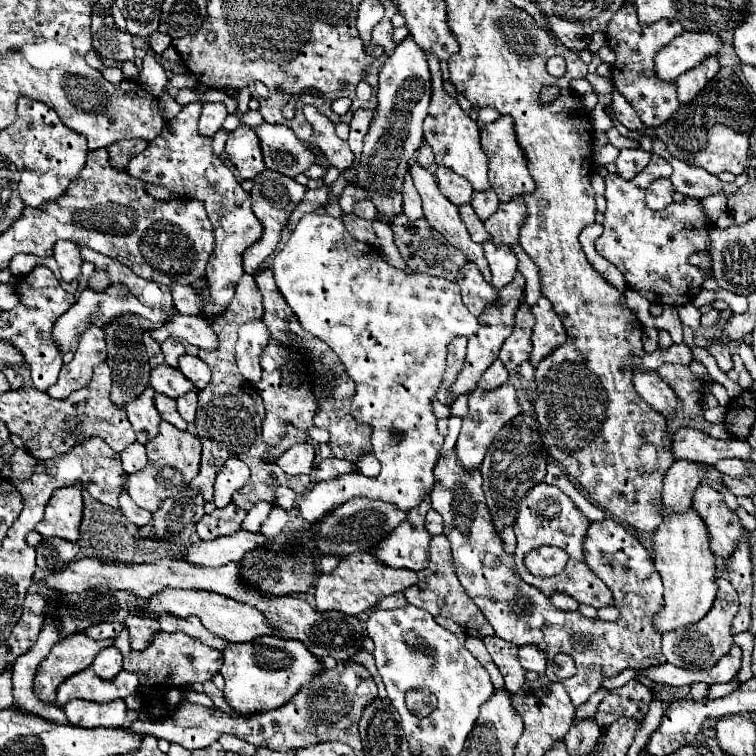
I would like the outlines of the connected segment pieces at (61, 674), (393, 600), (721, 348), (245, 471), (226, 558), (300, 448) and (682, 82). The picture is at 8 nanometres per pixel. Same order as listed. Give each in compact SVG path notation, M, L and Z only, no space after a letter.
M83 633L59 639L51 653L43 659L33 679L33 691L43 703L55 703L57 687L71 675L91 667L95 655L113 645L113 639L93 641Z
M397 593L397 595L391 595L391 597L381 599L381 601L375 605L375 609L397 609L397 607L405 607L405 605L407 605L405 595Z
M713 339L713 341L709 341L709 353L717 359L717 365L719 365L719 369L723 371L723 373L727 373L727 371L731 371L733 369L733 361L731 361L731 349L729 349L729 345L727 343L721 343L719 339Z
M229 459L219 471L217 481L215 481L215 499L213 499L215 505L219 509L229 505L233 491L243 487L247 479L249 479L249 467L245 467L241 459Z
M235 531L233 535L221 539L197 541L189 545L181 559L201 567L221 567L227 563L239 563L247 551L253 551L261 545L269 545L269 541L261 533Z
M311 443L293 445L277 459L277 465L287 475L309 475L315 467L315 447Z
M709 55L703 63L685 71L683 75L679 75L679 79L677 79L679 101L689 103L689 99L693 99L693 95L697 95L707 85L707 81L715 77L717 71L719 71L717 55Z

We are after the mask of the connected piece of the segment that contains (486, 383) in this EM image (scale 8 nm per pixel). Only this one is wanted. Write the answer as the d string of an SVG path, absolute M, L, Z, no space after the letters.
M497 359L497 361L493 361L493 365L481 375L479 387L491 391L491 389L497 389L497 387L501 387L503 383L507 383L507 379L509 379L509 377L507 377L507 369L505 369L503 363Z

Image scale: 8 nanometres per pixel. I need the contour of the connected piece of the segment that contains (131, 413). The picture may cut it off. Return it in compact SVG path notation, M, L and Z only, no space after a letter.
M147 387L133 403L129 403L127 407L127 417L129 417L129 423L137 435L137 441L139 443L149 443L157 431L159 431L159 423L161 423L161 417L155 409L155 403L153 403L153 395L155 391L151 387Z

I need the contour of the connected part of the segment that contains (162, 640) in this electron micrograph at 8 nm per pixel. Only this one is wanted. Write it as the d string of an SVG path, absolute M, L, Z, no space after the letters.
M159 631L147 649L131 651L123 659L123 669L139 677L141 683L139 693L143 695L143 701L147 705L155 705L155 701L163 703L165 701L163 691L167 689L181 689L185 685L211 681L213 675L221 671L221 665L223 665L221 651L203 645L199 639L193 639L183 631L175 631L175 633Z

